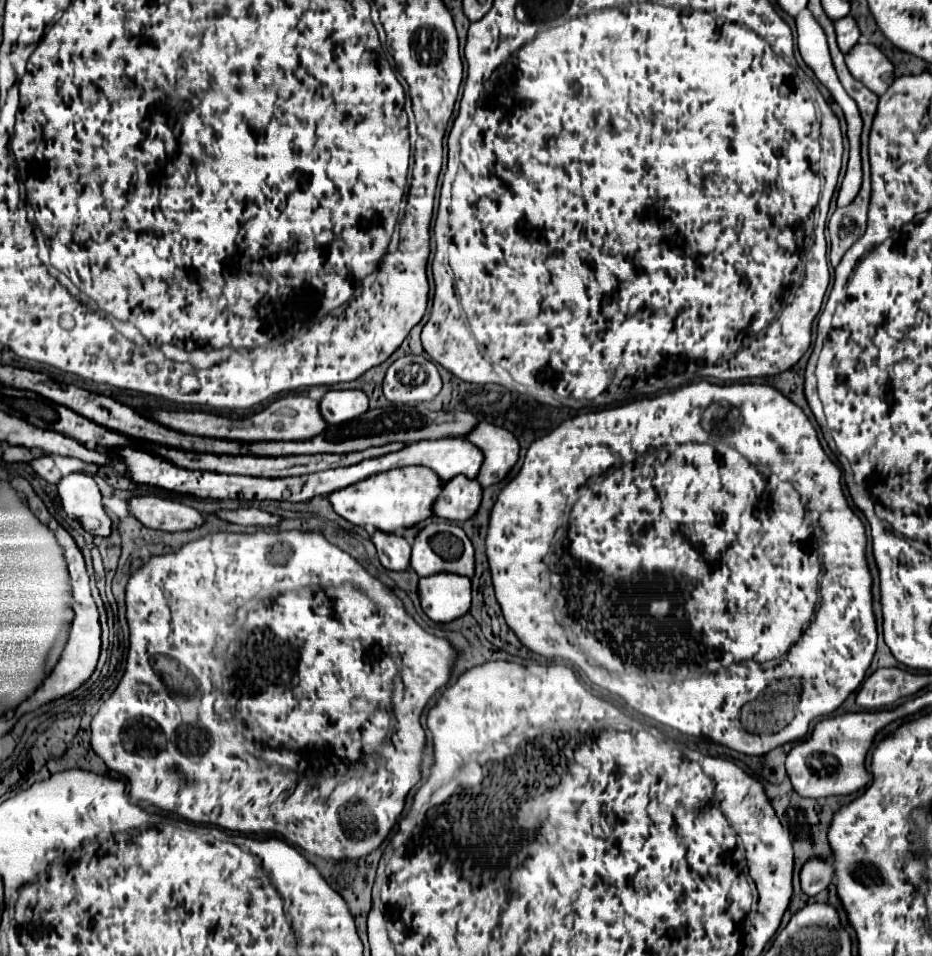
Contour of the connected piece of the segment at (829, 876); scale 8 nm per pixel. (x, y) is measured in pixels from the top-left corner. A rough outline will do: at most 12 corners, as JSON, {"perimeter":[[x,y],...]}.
{"perimeter":[[809,859],[801,869],[801,889],[817,895],[835,877],[829,859]]}

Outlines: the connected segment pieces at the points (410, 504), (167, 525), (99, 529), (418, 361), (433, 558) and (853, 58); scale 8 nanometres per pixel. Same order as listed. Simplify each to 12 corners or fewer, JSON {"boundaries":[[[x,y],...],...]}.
{"boundaries":[[[429,467],[375,473],[327,499],[383,533],[433,515],[445,483]],[[133,497],[129,511],[149,529],[189,531],[203,513],[179,501]],[[91,475],[59,483],[65,513],[95,537],[111,535],[111,517]],[[427,357],[397,359],[383,379],[391,403],[431,401],[441,377]],[[429,523],[415,537],[419,577],[475,575],[473,545],[459,525]],[[871,43],[857,45],[845,63],[875,95],[893,83],[893,63]]]}

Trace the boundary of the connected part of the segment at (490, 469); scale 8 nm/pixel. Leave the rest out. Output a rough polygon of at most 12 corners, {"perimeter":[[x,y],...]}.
{"perimeter":[[481,421],[467,435],[485,455],[481,487],[503,481],[519,459],[511,431]]}

